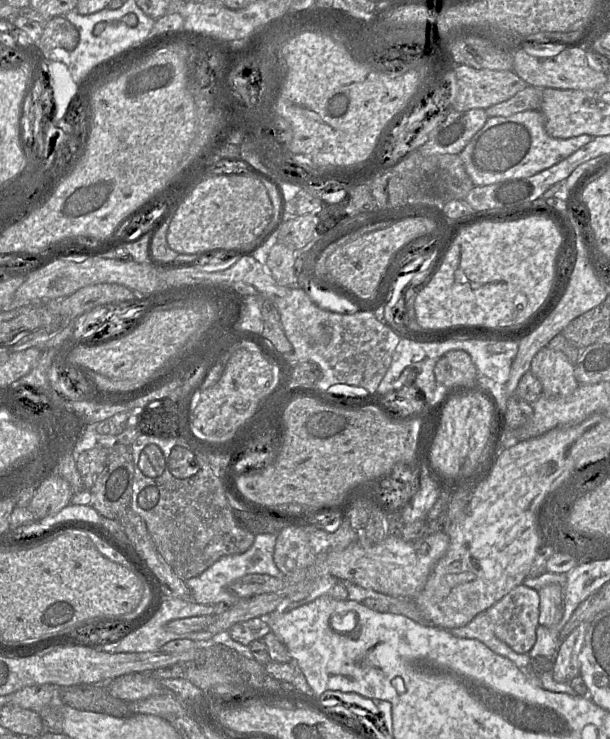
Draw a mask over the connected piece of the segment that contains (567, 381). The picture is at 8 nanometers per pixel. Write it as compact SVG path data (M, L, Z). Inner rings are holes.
M549 347L536 353L530 372L540 381L545 396L568 396L579 386L574 365L563 352Z

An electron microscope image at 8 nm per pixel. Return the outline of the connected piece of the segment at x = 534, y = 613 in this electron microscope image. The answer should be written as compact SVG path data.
M518 585L487 613L495 635L513 651L528 654L536 641L540 597L537 590Z

